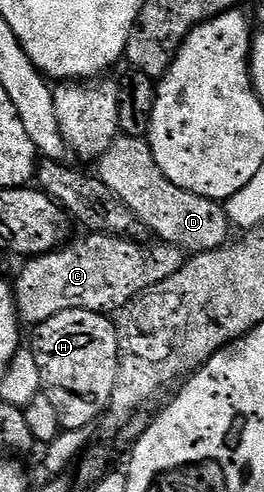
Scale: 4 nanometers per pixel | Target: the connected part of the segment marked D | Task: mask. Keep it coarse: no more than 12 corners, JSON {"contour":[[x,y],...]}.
{"contour":[[119,136],[97,178],[155,239],[227,245],[225,205],[172,184],[149,141]]}

